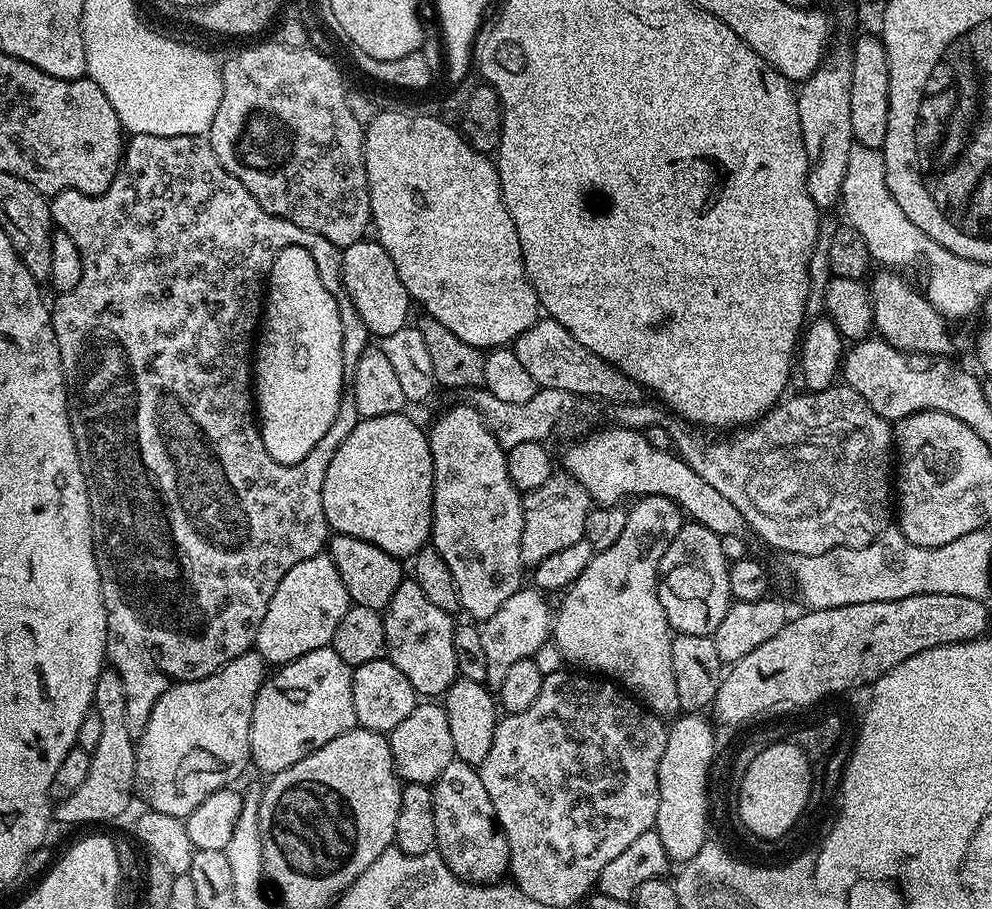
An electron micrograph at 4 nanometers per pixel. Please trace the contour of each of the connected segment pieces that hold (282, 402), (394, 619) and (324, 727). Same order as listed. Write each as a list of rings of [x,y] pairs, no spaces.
[[[286,246],[277,254],[274,258],[274,266],[268,271],[266,277],[266,299],[262,304],[262,327],[259,329],[258,343],[254,348],[254,403],[258,409],[258,423],[262,434],[262,442],[270,454],[270,458],[274,458],[274,462],[282,462],[283,464],[302,462],[302,458],[306,458],[306,454],[310,454],[310,450],[314,450],[314,446],[318,446],[322,434],[326,434],[326,430],[330,430],[330,426],[338,414],[341,399],[346,392],[344,320],[340,317],[340,308],[341,305],[332,297],[330,290],[326,290],[310,250],[306,250],[302,246]]]
[[[405,578],[398,586],[394,598],[390,598],[387,608],[383,609],[384,617],[384,647],[387,659],[391,660],[402,674],[406,674],[406,679],[410,681],[410,686],[414,686],[417,697],[420,698],[440,698],[444,692],[458,678],[455,660],[455,632],[457,625],[449,613],[438,610],[426,594],[422,594],[422,586],[418,586],[415,578]]]
[[[331,648],[310,650],[302,658],[281,664],[265,679],[254,702],[250,726],[251,763],[267,774],[294,766],[306,754],[326,746],[338,734],[357,727],[352,697],[352,668]]]

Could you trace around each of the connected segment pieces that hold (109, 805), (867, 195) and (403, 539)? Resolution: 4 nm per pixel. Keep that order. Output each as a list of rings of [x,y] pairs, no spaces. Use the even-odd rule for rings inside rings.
[[[108,666],[98,674],[98,682],[94,686],[92,706],[95,714],[101,719],[101,733],[98,746],[90,753],[90,770],[86,773],[82,786],[74,790],[64,800],[59,801],[54,808],[55,819],[60,819],[64,824],[100,824],[103,820],[112,820],[120,816],[128,808],[136,786],[136,745],[134,738],[126,727],[126,686],[122,686],[122,678],[115,668]]]
[[[854,146],[850,150],[850,162],[846,162],[846,178],[842,182],[842,190],[840,191],[840,204],[844,208],[843,219],[854,226],[854,230],[858,230],[858,234],[862,234],[862,239],[866,242],[866,246],[870,250],[873,261],[880,266],[900,266],[896,264],[912,264],[920,254],[920,248],[929,247],[930,241],[926,234],[922,234],[918,230],[918,226],[914,226],[914,222],[910,222],[910,218],[906,218],[906,214],[902,214],[902,206],[898,206],[898,202],[894,202],[894,194],[890,194],[890,190],[886,186],[886,166],[884,165],[883,151],[874,148],[861,148]]]
[[[395,412],[366,416],[350,430],[346,442],[334,450],[326,478],[322,482],[322,510],[333,533],[362,538],[397,558],[415,557],[429,543],[432,535],[432,487],[434,462],[430,454],[427,431],[419,428],[408,414]]]

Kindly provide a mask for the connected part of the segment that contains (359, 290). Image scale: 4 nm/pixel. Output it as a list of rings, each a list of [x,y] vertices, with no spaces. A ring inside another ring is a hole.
[[[365,238],[343,249],[342,279],[348,295],[347,303],[352,304],[357,318],[377,338],[394,334],[394,330],[402,330],[409,323],[410,297],[406,286],[402,286],[402,278],[398,278],[398,270],[394,270],[390,254],[386,254],[386,250],[375,239]]]

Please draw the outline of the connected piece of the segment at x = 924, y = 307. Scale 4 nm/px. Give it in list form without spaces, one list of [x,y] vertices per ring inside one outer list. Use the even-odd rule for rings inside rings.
[[[880,270],[870,280],[872,322],[879,339],[916,358],[947,357],[952,348],[952,336],[948,333],[949,321],[940,309],[929,302],[923,291],[915,292],[896,272],[899,271]]]

